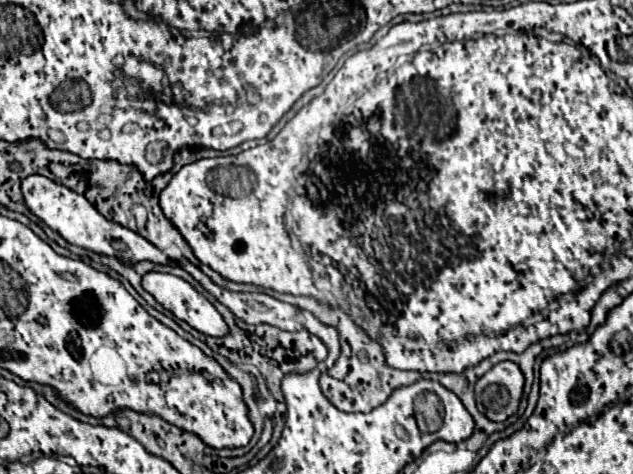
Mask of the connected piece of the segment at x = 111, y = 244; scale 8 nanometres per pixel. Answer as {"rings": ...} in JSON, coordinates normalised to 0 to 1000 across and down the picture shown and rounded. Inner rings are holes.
{"rings":[[[51,367],[51,371],[38,376],[35,409],[38,409],[38,426],[51,443],[51,451],[66,460],[82,485],[95,489],[95,498],[101,498],[111,515],[120,515],[126,523],[136,523],[136,527],[145,527],[155,536],[186,540],[196,553],[237,549],[246,557],[269,557],[269,544],[256,527],[250,527],[243,515],[237,515],[231,502],[224,502],[218,489],[212,489],[186,468],[167,464],[133,414],[120,409],[117,401],[111,401],[73,371]]]}

